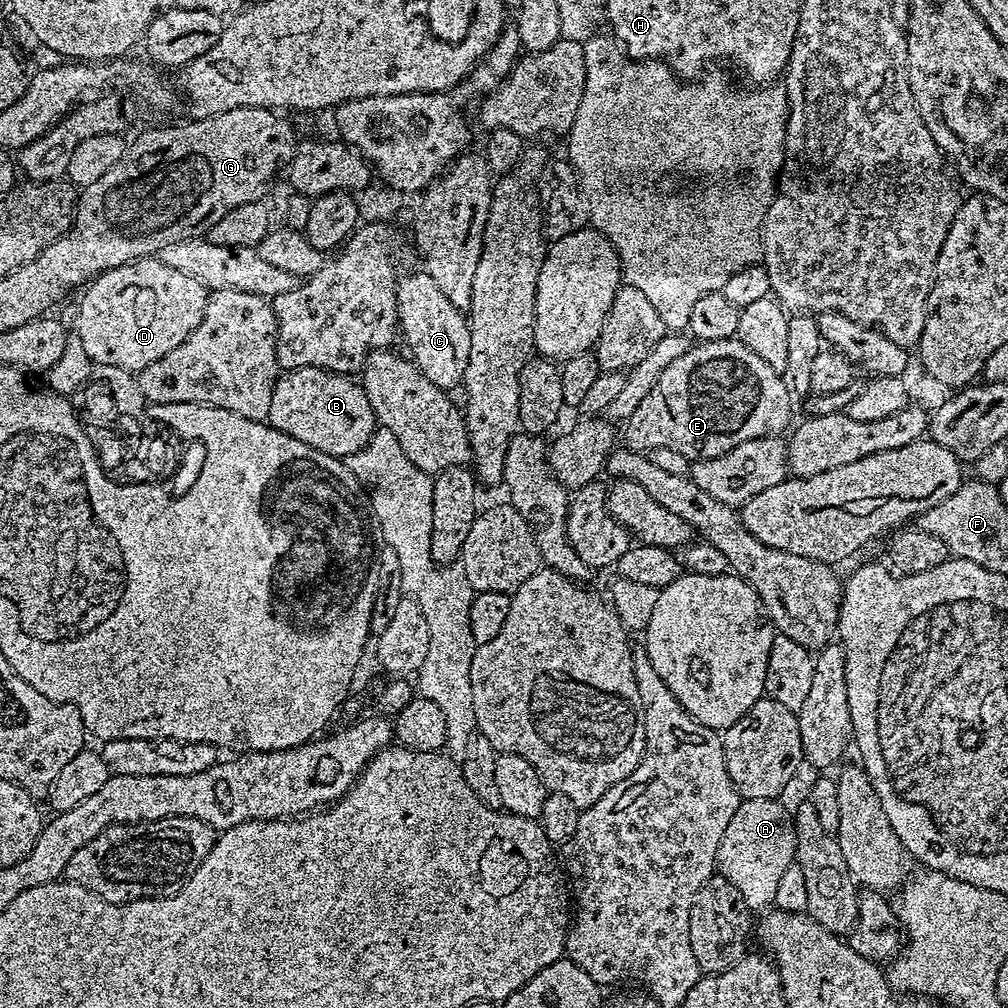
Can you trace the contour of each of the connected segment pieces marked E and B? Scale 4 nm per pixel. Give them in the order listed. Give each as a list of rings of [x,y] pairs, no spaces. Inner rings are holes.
[[[741,340],[698,342],[662,372],[654,390],[642,398],[642,406],[638,406],[623,425],[622,440],[630,450],[645,454],[665,448],[682,454],[689,462],[714,458],[726,454],[726,450],[734,450],[734,446],[742,442],[780,436],[783,428],[789,427],[792,400],[794,396],[787,379],[766,366],[766,362],[762,362],[762,358],[758,358],[758,354],[754,354],[754,350],[747,348]]]
[[[299,368],[293,372],[277,375],[274,394],[270,398],[270,414],[267,423],[277,428],[282,434],[290,434],[290,438],[298,438],[298,442],[306,442],[314,450],[322,454],[347,458],[353,456],[362,446],[366,446],[378,427],[376,415],[370,406],[370,398],[366,398],[363,383],[356,384],[351,375],[342,372],[327,372],[321,368]]]

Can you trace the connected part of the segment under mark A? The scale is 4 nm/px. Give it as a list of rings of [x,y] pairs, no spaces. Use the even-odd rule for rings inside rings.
[[[741,799],[738,810],[734,810],[734,818],[730,818],[730,826],[726,826],[726,834],[722,834],[722,842],[718,846],[716,866],[719,875],[724,876],[726,882],[732,883],[742,893],[749,910],[764,910],[773,903],[782,874],[796,858],[792,812],[784,809],[780,803],[779,799]]]

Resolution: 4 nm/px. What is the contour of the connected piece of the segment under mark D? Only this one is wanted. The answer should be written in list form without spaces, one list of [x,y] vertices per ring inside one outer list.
[[[145,258],[101,272],[82,295],[74,335],[82,340],[93,365],[118,366],[139,374],[198,330],[210,292],[198,278],[174,270],[158,258]]]

